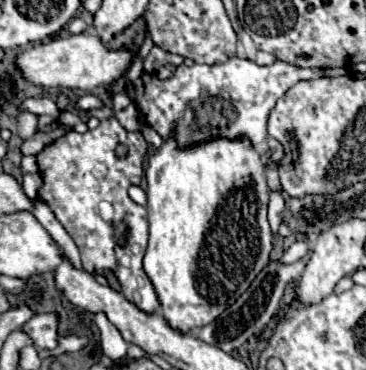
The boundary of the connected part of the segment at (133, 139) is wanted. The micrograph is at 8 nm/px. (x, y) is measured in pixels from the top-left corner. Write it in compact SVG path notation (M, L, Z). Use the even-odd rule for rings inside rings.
M104 119L100 121L100 125L96 129L88 129L86 133L76 133L76 131L68 131L66 135L58 137L56 141L52 141L50 145L46 145L38 155L38 173L42 177L42 187L38 189L38 199L44 201L52 213L56 215L56 219L64 225L64 229L70 233L70 237L74 239L74 243L80 249L80 257L82 257L82 267L86 271L90 271L90 267L110 267L114 271L114 275L118 277L120 285L122 285L122 293L128 301L132 301L136 307L140 307L146 313L152 313L158 309L158 297L156 291L148 279L148 275L142 269L142 257L146 251L146 243L148 243L148 221L146 221L146 209L136 205L130 197L128 197L128 187L132 185L140 185L144 169L144 155L148 153L148 143L144 141L142 133L130 133L126 131L118 119ZM118 143L126 143L128 145L128 155L126 159L120 159L116 155L116 145ZM102 201L112 203L112 213L110 209L106 209L104 205L100 205ZM88 253L92 253L94 259L88 259Z

